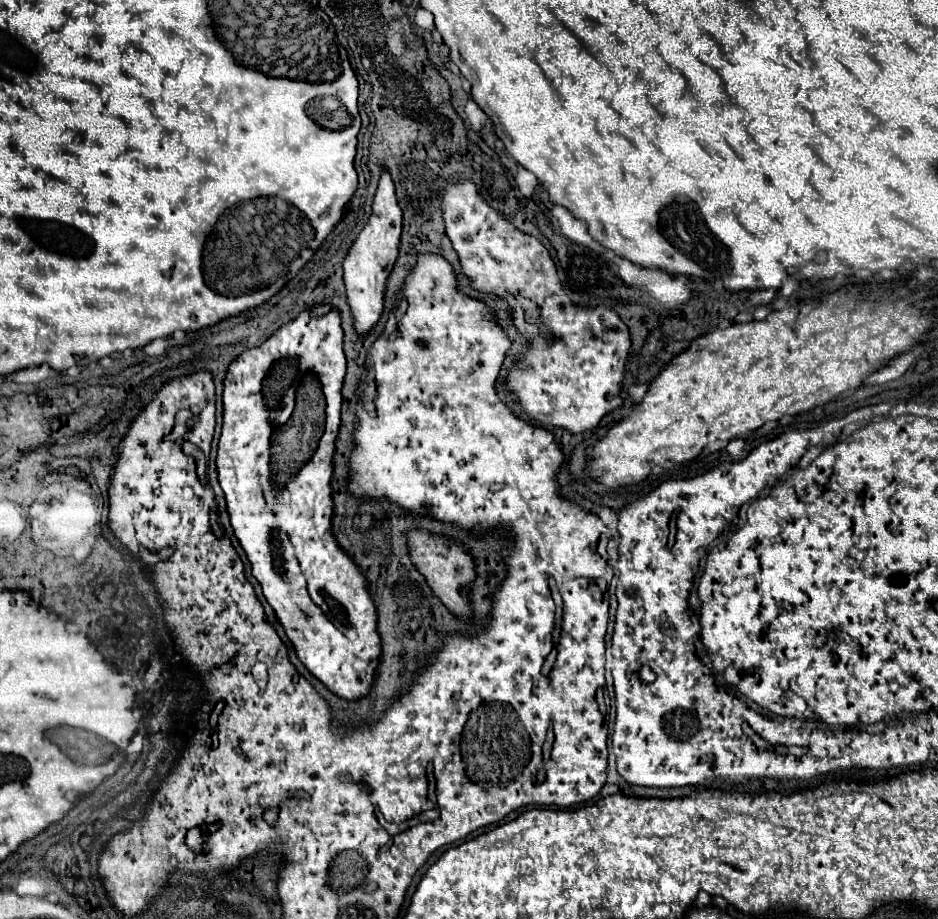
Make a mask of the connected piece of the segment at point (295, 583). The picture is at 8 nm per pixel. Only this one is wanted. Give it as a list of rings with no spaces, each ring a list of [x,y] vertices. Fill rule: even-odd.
[[[316,305],[304,313],[300,313],[294,321],[282,325],[268,341],[260,347],[252,347],[244,351],[236,361],[230,363],[224,379],[224,425],[222,437],[218,445],[218,481],[226,495],[226,509],[230,515],[230,525],[234,529],[236,539],[240,541],[242,549],[246,551],[252,563],[252,575],[262,585],[262,593],[270,607],[274,609],[280,625],[286,631],[286,637],[292,641],[298,659],[304,667],[334,695],[346,701],[358,701],[366,697],[374,685],[374,675],[380,661],[380,633],[376,633],[376,605],[368,593],[368,581],[364,581],[364,573],[352,561],[344,549],[338,547],[338,541],[332,533],[332,471],[334,471],[334,449],[336,449],[336,435],[340,429],[340,405],[342,405],[342,379],[346,375],[346,357],[342,349],[342,327],[340,327],[340,313],[334,311],[330,305]],[[282,357],[296,357],[300,361],[300,375],[314,373],[318,381],[324,385],[324,397],[328,401],[328,415],[326,415],[326,431],[320,439],[318,451],[314,457],[304,465],[296,477],[286,485],[286,489],[276,489],[274,479],[268,475],[268,431],[272,425],[284,425],[292,415],[295,407],[296,389],[290,387],[284,399],[278,403],[276,409],[268,409],[262,397],[262,381],[272,367],[274,361]],[[282,539],[282,573],[274,569],[274,541]],[[324,595],[330,595],[336,603],[344,609],[344,619],[348,625],[342,623],[338,615],[332,613]]]

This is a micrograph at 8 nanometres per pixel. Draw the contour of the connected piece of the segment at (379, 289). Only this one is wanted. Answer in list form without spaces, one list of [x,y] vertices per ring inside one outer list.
[[[384,169],[374,205],[372,215],[366,223],[366,227],[360,231],[358,239],[354,241],[350,253],[344,259],[344,283],[346,283],[346,299],[350,305],[350,313],[354,317],[354,329],[360,337],[366,337],[376,323],[380,321],[380,315],[384,311],[384,293],[386,293],[386,279],[392,273],[392,267],[398,259],[398,247],[400,247],[400,235],[402,235],[402,211],[398,207],[396,195],[394,195],[394,183],[390,179],[390,173]]]

